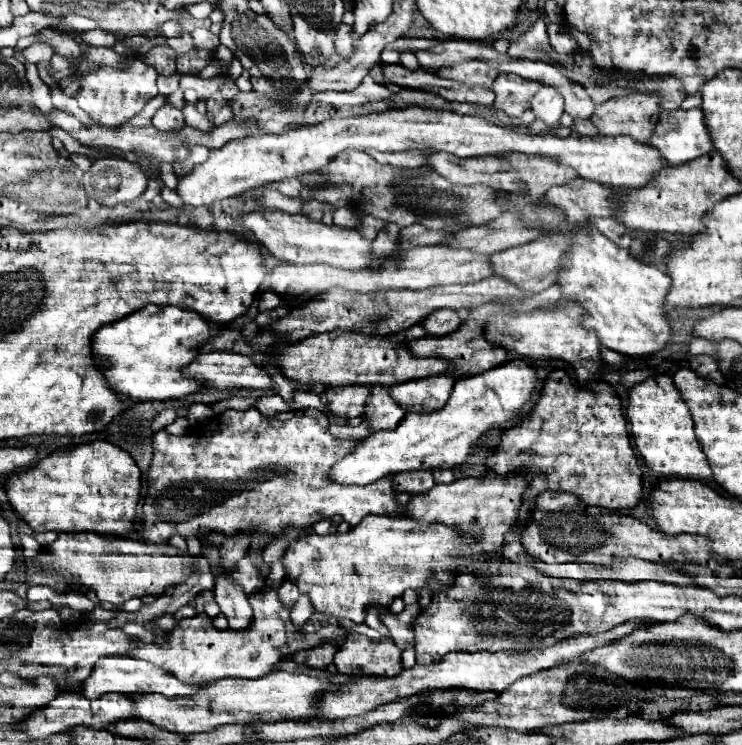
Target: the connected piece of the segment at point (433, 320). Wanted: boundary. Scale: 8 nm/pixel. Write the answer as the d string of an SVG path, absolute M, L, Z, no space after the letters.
M436 310L422 322L422 328L430 336L446 336L458 330L458 326L460 326L460 318L454 310Z

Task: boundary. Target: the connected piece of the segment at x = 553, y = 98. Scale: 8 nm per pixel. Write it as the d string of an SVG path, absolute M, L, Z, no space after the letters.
M542 86L532 100L532 112L552 130L558 126L558 120L564 114L564 100L554 86Z

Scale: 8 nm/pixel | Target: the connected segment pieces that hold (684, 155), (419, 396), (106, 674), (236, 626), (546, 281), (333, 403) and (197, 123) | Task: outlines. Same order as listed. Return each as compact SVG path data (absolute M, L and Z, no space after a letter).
M694 108L694 110L664 110L658 116L656 128L650 136L650 146L654 146L662 160L666 160L670 166L680 166L684 162L690 162L694 158L700 158L704 154L708 154L712 150L712 138L704 126L704 112L702 108Z
M438 374L438 376L396 384L388 388L388 392L392 394L392 398L396 398L396 402L400 402L400 406L404 406L406 412L414 412L414 410L432 412L432 410L440 410L440 406L446 404L452 386L454 386L452 376Z
M108 656L108 658L100 658L100 662L96 662L92 674L82 682L80 686L80 694L86 698L98 698L102 694L108 692L116 692L116 694L162 694L166 698L178 698L178 696L190 696L196 692L194 686L188 686L180 680L176 680L174 676L166 674L164 670L154 668L150 662L144 660L136 660L130 656Z
M216 570L214 596L216 596L220 610L228 618L228 624L232 630L244 630L250 626L250 622L252 622L250 602L244 596L242 588L230 578L230 574Z
M544 236L544 238L536 238L528 244L522 246L514 246L502 252L492 254L492 270L496 276L512 282L514 286L518 286L524 292L532 292L538 294L542 290L546 290L548 286L552 286L556 282L556 274L558 274L558 260L562 258L562 254L568 250L570 240L566 236Z
M342 386L342 388L328 388L328 408L332 414L340 418L354 418L364 414L364 404L370 396L370 388L366 386Z
M186 104L186 106L182 108L182 112L184 112L184 118L186 118L186 124L188 124L188 126L192 126L192 128L196 128L196 130L202 130L202 132L206 132L206 134L214 128L214 124L208 120L206 114L202 114L202 112L198 110L196 104Z

